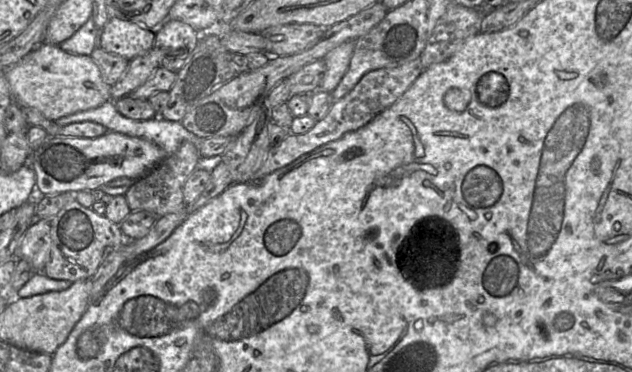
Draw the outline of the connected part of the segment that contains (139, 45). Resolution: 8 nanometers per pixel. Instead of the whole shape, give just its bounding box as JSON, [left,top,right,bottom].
[98,17,155,60]

